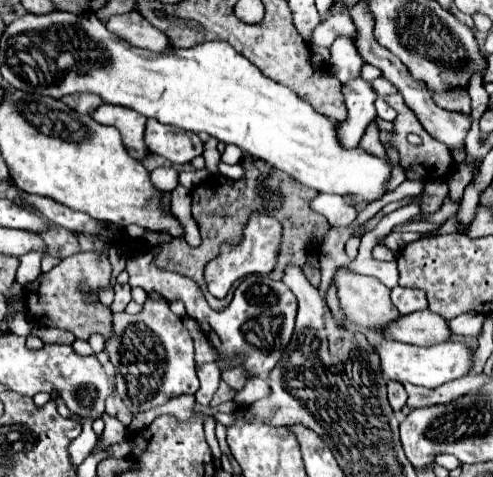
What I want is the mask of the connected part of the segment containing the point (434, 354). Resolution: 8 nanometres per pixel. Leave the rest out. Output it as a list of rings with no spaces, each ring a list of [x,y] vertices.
[[[382,339],[382,343],[378,343],[374,351],[380,357],[380,371],[384,379],[392,379],[400,383],[408,381],[412,385],[424,385],[430,389],[446,381],[464,377],[472,365],[472,351],[468,349],[468,345],[452,343],[452,341],[432,345],[432,347],[418,347],[418,345],[406,345],[400,341],[392,341],[392,339]]]

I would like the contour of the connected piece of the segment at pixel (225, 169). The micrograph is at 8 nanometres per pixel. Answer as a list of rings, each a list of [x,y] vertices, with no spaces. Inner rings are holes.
[[[220,163],[220,173],[230,177],[230,179],[242,179],[244,177],[244,165],[242,163],[236,163],[236,165],[226,165],[226,163]]]

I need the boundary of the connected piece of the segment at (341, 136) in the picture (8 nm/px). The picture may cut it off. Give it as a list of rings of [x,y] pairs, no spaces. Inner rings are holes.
[[[354,79],[342,85],[342,95],[344,95],[344,105],[348,109],[348,115],[344,121],[336,125],[336,133],[340,145],[344,145],[346,149],[354,149],[362,139],[366,127],[376,117],[376,109],[374,109],[376,93],[370,87],[370,83],[362,79]]]

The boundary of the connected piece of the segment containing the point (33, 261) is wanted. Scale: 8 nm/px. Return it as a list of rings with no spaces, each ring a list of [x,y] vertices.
[[[30,251],[26,255],[20,257],[20,267],[18,267],[18,275],[16,281],[20,285],[28,285],[30,281],[34,281],[36,277],[40,277],[40,261],[42,261],[42,253],[40,251]]]

